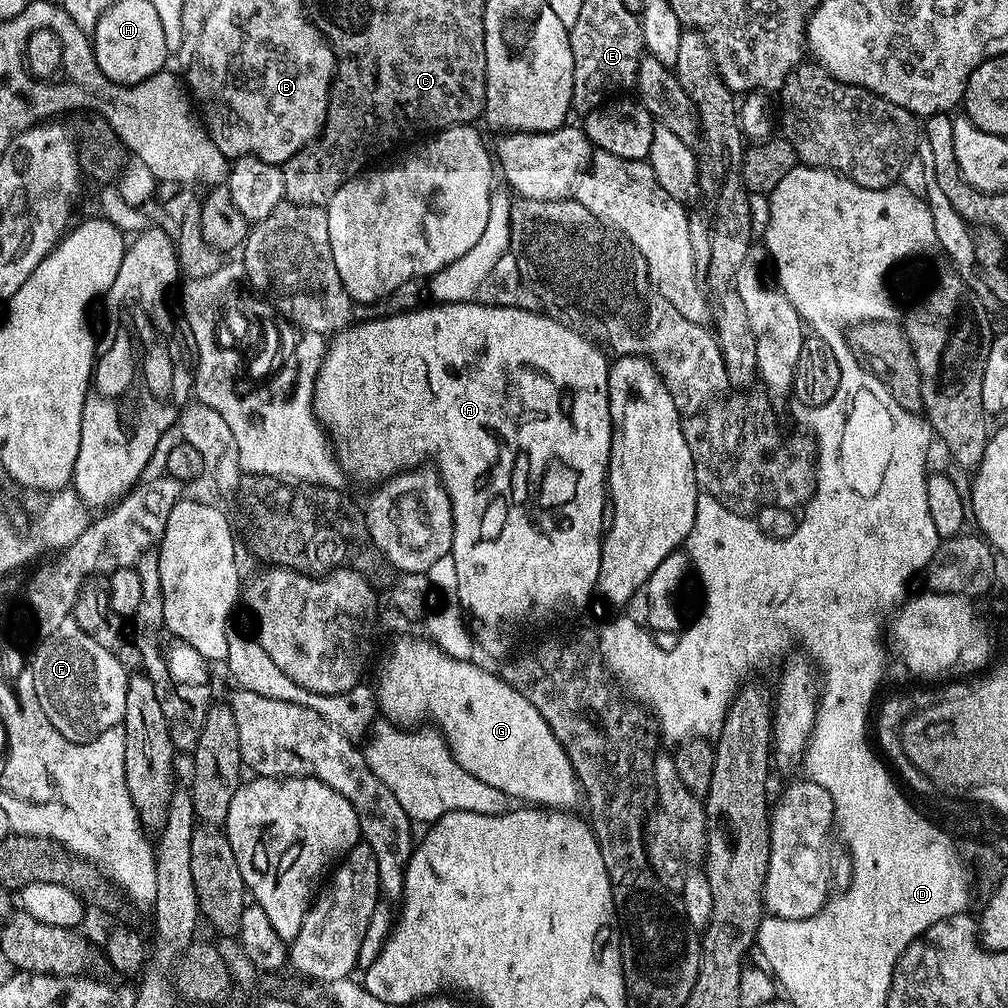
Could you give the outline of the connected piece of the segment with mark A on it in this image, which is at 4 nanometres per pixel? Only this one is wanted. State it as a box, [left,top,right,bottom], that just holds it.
[312,302,612,657]

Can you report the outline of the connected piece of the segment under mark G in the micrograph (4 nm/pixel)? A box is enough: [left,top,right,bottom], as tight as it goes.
[372,636,582,810]

